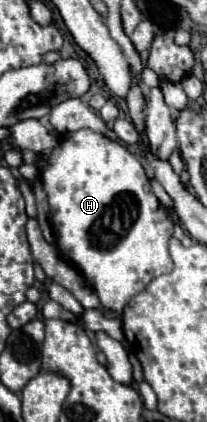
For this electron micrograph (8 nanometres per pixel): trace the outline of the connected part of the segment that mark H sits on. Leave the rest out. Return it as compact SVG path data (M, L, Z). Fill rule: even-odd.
M90 129L62 135L58 147L52 151L50 165L42 169L42 185L48 195L60 257L80 271L86 283L98 293L104 307L122 313L124 305L140 293L140 289L152 279L172 271L168 241L174 223L152 193L150 179L140 161L120 143Z

